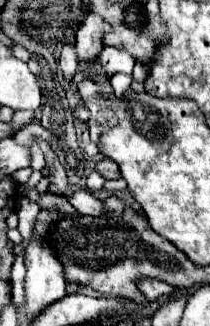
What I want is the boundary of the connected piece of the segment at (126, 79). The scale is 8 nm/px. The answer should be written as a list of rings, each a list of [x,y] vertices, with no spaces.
[[[117,73],[117,75],[113,75],[111,79],[111,87],[113,87],[113,91],[115,91],[115,97],[119,97],[119,99],[125,99],[125,93],[127,93],[127,89],[129,89],[129,85],[131,85],[131,75],[123,75],[123,73]]]

